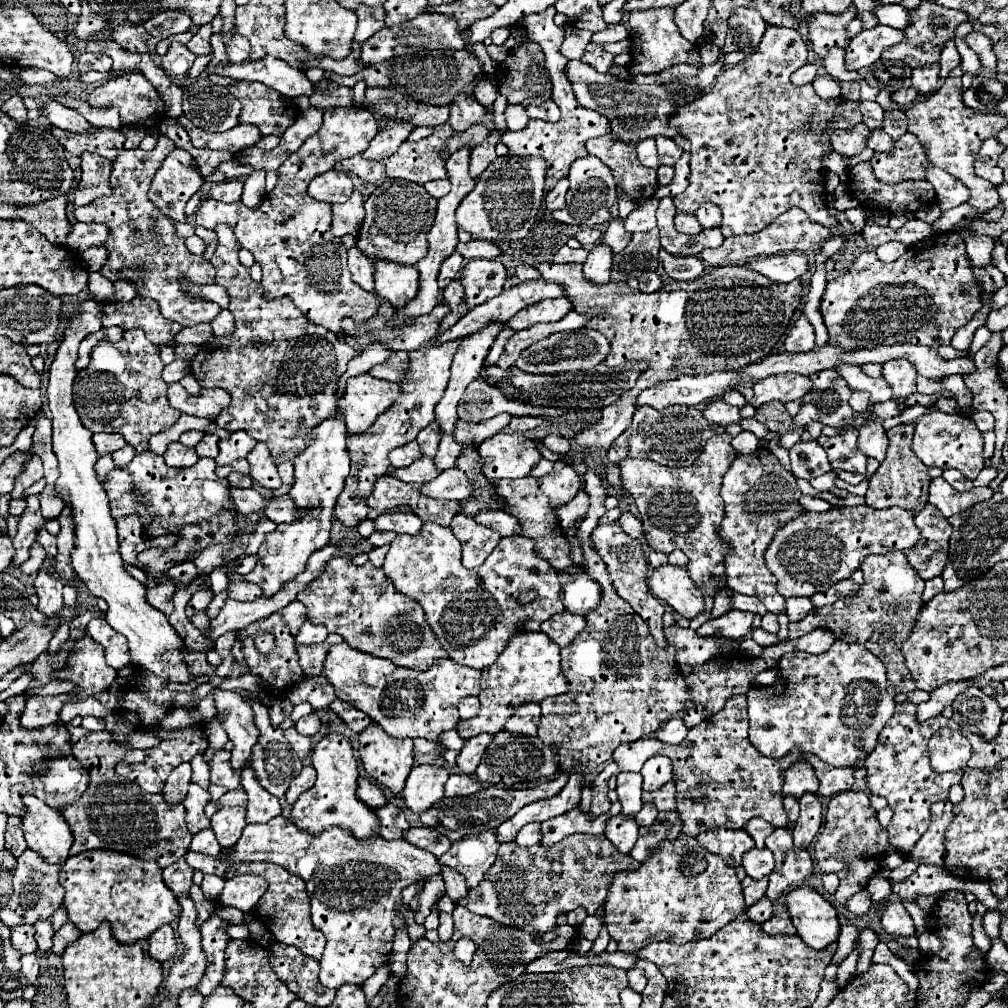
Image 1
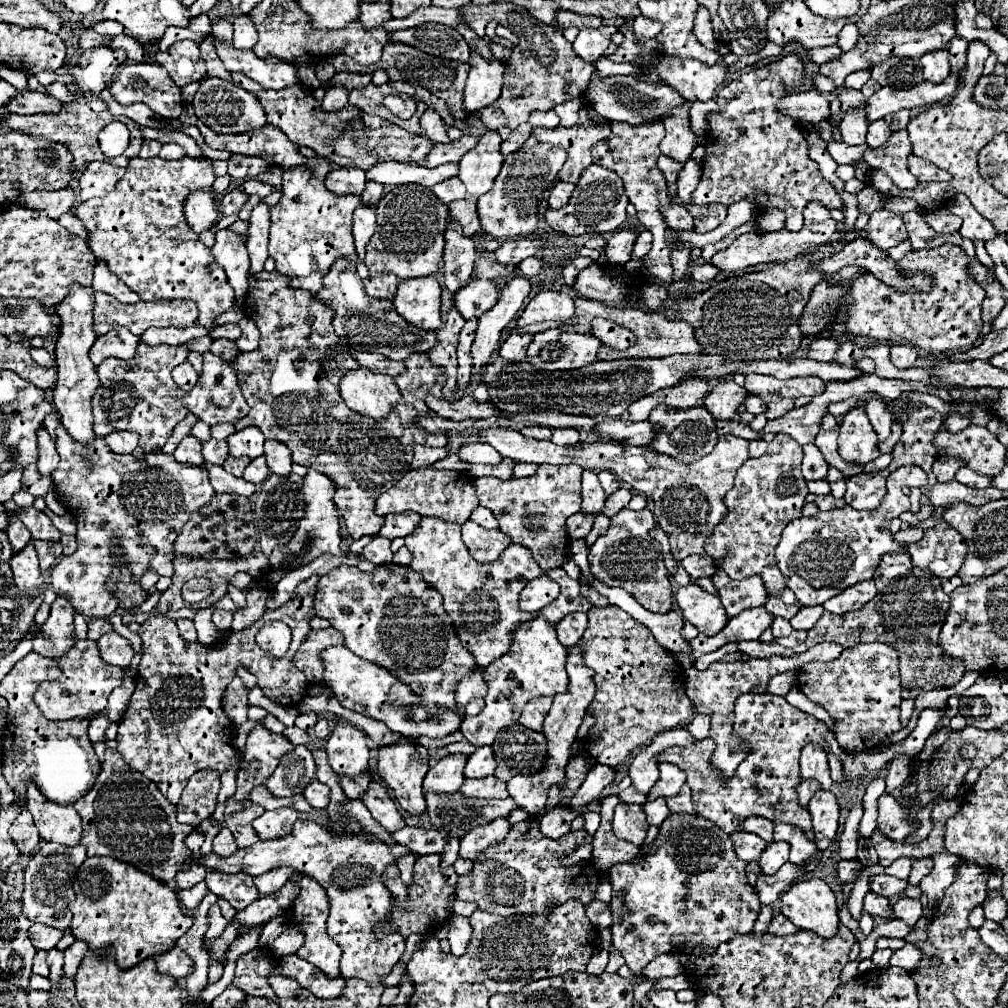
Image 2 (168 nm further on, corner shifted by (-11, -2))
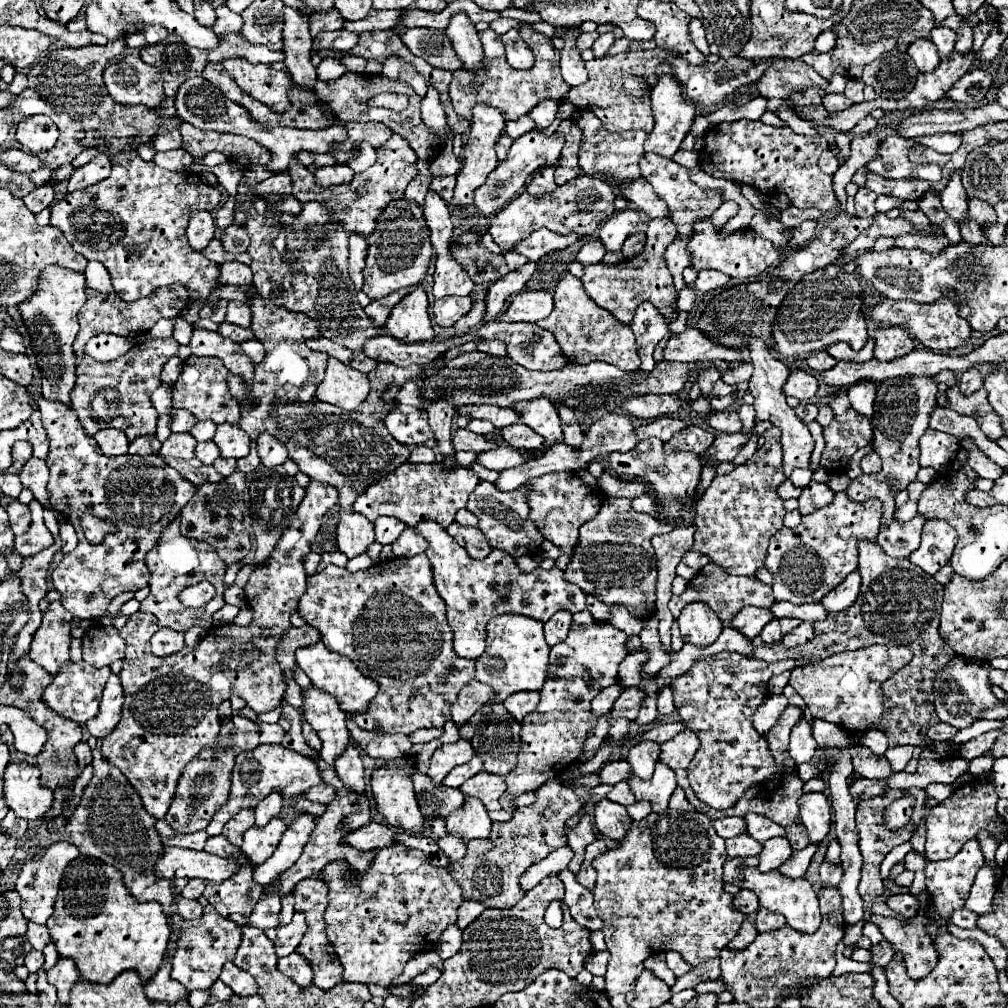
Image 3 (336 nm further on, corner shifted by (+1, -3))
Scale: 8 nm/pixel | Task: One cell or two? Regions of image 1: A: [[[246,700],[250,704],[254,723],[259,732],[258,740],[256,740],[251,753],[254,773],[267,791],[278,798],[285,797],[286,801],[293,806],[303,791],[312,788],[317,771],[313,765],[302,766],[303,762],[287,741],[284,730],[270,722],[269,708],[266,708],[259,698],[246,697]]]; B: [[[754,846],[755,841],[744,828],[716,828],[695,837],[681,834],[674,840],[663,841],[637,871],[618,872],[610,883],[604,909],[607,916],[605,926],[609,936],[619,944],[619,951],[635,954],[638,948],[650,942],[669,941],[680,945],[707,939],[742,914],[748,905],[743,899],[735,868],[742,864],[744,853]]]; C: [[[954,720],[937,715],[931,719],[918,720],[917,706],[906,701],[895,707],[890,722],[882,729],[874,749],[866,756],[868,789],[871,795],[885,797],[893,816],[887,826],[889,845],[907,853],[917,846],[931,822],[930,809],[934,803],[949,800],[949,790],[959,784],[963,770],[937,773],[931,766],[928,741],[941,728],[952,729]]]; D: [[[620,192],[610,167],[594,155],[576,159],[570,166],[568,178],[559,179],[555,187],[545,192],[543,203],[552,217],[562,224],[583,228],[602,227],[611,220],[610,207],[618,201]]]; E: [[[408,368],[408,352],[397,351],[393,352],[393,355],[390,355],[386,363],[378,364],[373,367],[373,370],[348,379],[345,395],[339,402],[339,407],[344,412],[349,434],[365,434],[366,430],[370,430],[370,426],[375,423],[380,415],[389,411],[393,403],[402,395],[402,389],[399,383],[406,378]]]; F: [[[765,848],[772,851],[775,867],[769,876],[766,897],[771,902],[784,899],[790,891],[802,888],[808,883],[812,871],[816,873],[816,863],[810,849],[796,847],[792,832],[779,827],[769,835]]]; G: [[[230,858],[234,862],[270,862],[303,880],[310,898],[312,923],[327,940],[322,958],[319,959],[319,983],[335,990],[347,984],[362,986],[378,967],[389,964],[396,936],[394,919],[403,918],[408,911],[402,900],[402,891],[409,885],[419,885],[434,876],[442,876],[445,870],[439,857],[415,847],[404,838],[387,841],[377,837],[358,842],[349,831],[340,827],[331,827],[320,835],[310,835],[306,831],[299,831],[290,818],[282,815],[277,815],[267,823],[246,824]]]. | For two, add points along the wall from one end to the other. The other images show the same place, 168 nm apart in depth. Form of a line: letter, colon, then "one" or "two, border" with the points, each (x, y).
A: two, border (303, 767), (289, 783), (283, 793), (284, 796)
B: two, border (695, 837), (694, 839), (709, 852), (716, 854), (734, 868)
C: one
D: two, border (568, 178), (568, 187), (564, 197), (565, 205), (552, 212)
E: two, border (366, 372), (378, 378), (398, 383)
F: one
G: one

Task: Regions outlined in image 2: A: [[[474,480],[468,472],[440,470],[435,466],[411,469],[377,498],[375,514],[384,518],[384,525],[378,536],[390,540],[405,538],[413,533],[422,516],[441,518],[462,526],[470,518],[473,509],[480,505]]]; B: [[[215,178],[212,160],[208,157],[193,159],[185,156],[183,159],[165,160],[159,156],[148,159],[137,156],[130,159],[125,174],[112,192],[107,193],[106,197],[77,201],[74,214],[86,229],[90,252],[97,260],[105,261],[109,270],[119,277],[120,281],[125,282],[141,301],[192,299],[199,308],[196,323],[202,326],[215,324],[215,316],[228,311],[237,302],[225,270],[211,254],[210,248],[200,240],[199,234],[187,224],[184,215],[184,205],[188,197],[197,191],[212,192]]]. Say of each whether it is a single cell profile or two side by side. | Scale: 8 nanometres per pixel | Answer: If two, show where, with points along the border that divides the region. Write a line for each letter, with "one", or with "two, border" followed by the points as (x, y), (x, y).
A: two, border (421, 516), (414, 511), (403, 511), (390, 513), (384, 518)
B: one

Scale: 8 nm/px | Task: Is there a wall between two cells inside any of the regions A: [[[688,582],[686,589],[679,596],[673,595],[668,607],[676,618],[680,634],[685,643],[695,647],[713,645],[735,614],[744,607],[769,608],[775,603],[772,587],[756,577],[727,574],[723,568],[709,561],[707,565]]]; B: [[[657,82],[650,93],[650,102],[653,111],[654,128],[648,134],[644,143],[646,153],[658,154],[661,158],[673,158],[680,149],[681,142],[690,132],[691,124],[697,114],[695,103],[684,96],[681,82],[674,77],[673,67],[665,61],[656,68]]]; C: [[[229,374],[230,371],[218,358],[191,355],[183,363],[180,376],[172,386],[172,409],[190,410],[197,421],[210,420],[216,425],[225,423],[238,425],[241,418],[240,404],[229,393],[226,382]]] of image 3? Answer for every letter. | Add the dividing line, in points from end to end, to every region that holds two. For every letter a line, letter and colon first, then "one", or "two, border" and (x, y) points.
A: two, border (677, 618), (680, 611), (690, 602), (703, 601), (725, 623)
B: one
C: one

